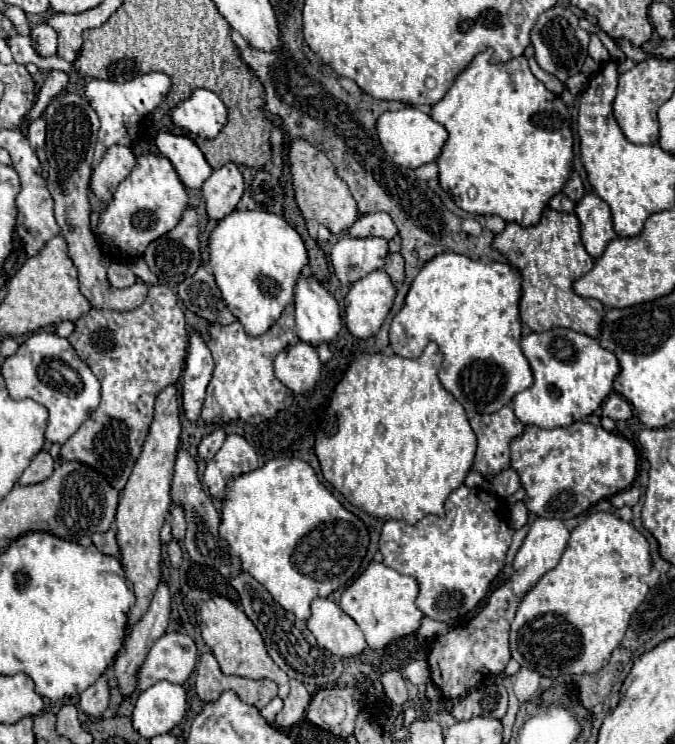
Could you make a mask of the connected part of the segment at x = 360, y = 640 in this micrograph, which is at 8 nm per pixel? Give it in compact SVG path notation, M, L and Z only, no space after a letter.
M319 597L311 603L311 611L307 627L321 647L337 657L355 657L365 651L363 631L337 603Z

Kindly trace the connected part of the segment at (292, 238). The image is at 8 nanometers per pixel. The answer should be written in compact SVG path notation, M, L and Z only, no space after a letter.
M235 209L231 215L221 219L211 233L209 239L209 251L211 251L211 267L215 281L221 289L221 295L231 309L231 313L243 323L245 331L249 335L263 335L269 331L269 327L281 317L283 309L293 301L295 297L295 283L303 271L303 267L309 265L307 249L303 245L301 235L281 217L269 211L241 211Z

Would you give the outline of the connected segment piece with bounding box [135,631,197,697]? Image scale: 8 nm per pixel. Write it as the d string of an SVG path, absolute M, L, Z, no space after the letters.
M171 631L165 633L151 647L143 667L139 669L139 689L135 697L157 681L167 679L169 683L185 683L197 663L197 647L189 635Z

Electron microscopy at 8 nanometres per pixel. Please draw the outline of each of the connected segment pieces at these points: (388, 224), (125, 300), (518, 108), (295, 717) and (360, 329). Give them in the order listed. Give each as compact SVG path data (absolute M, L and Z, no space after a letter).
M369 213L369 215L361 215L355 225L349 229L351 237L385 237L385 239L393 239L397 235L397 225L393 223L389 213Z
M67 93L57 97L45 109L47 119L47 161L49 161L49 175L47 187L55 201L55 219L61 227L61 235L69 243L69 257L73 259L79 271L79 289L89 299L91 307L99 309L113 309L113 311L131 311L137 309L147 295L147 287L141 281L139 285L131 285L125 289L111 287L107 281L107 267L111 259L101 251L101 243L97 243L95 233L89 227L89 179L91 179L91 159L93 147L97 141L99 119L89 101L77 93Z
M479 53L469 67L459 73L445 97L433 105L433 121L449 131L449 139L437 159L439 183L453 201L471 215L499 215L523 227L537 225L549 199L569 181L573 167L571 113L561 95L551 93L529 69L527 57L519 55L507 63L491 63L489 53Z
M295 679L291 681L291 693L289 697L285 699L285 707L283 711L277 715L275 723L279 727L291 727L293 723L297 723L303 715L305 715L305 709L311 701L311 695L309 691L303 687L303 683L297 683Z
M377 269L349 289L345 297L345 313L347 313L347 327L351 335L359 339L373 337L385 317L389 315L395 301L395 287L391 277Z

